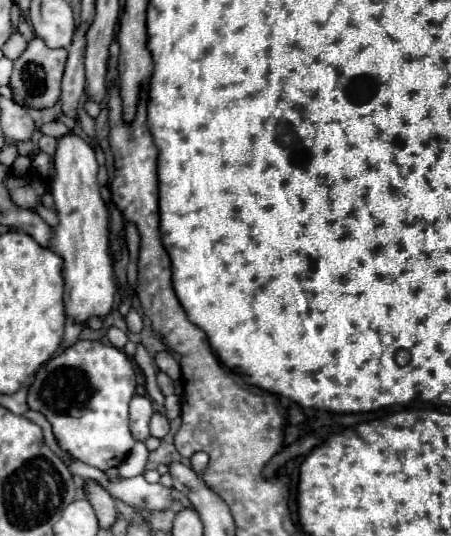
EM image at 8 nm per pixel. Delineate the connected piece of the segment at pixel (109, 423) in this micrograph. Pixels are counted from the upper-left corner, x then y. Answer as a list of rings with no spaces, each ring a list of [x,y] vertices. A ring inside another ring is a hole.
[[[78,340],[36,372],[28,384],[28,408],[46,416],[60,448],[74,460],[106,472],[120,466],[136,444],[128,428],[128,404],[134,392],[136,370],[120,348]]]

